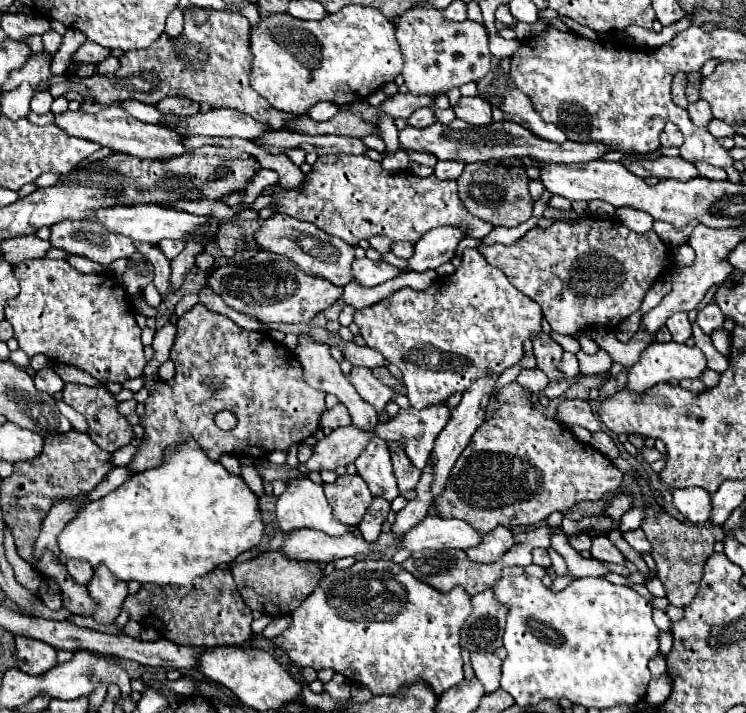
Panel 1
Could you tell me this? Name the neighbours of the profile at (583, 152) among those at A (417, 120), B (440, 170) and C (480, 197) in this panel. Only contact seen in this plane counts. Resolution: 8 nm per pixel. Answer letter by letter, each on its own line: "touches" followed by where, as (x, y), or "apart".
A: touches (423, 126)
B: touches (453, 159)
C: touches (490, 159)

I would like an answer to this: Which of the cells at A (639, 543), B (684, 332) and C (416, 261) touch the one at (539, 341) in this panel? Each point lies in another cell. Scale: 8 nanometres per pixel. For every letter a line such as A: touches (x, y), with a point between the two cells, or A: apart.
A: apart
B: apart
C: apart

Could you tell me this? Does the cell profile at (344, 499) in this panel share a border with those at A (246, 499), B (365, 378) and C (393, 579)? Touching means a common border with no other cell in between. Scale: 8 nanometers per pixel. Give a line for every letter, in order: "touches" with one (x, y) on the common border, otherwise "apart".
A: apart
B: apart
C: apart

